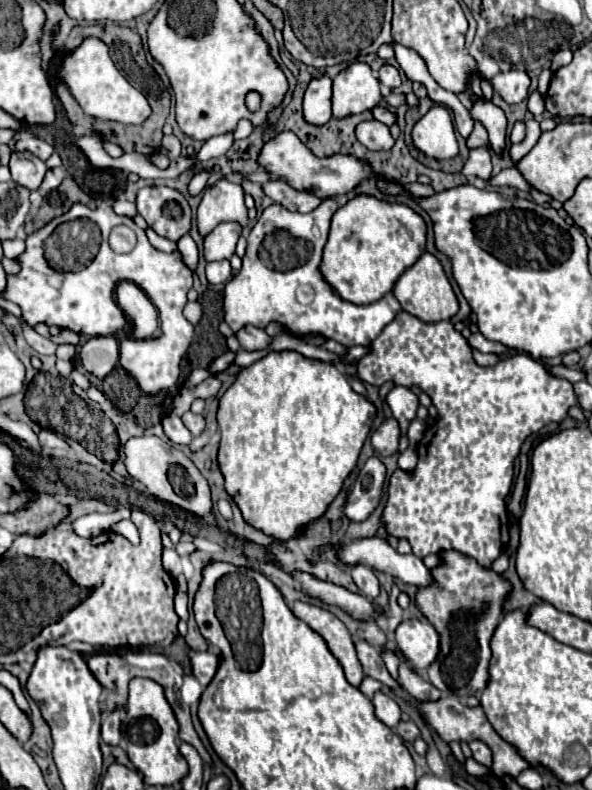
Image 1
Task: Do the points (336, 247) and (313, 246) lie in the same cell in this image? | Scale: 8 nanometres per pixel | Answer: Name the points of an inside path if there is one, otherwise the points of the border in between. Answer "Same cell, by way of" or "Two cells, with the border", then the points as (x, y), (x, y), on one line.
Two cells, with the border (338, 208), (331, 221), (328, 241), (322, 254), (320, 272), (323, 274), (324, 280), (333, 288), (333, 291), (341, 299), (349, 301)

